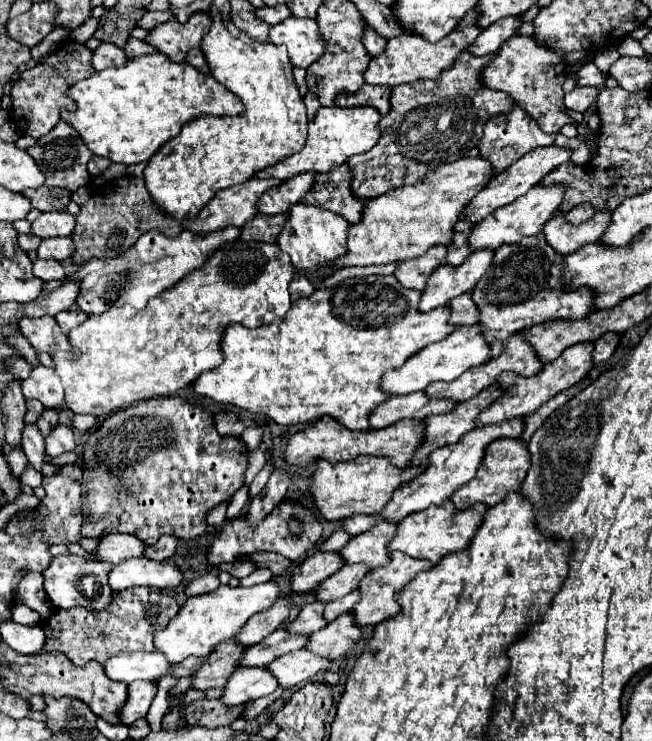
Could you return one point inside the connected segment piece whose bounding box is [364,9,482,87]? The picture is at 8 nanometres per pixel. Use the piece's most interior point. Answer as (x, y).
(410, 57)

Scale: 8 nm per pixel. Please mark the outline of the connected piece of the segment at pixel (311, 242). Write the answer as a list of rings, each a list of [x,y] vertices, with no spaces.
[[[298,203],[290,211],[290,217],[276,243],[284,253],[290,255],[290,263],[294,267],[295,275],[296,272],[310,271],[310,269],[316,269],[318,265],[328,265],[328,263],[334,263],[336,259],[344,257],[348,227],[350,227],[350,223],[332,211]]]

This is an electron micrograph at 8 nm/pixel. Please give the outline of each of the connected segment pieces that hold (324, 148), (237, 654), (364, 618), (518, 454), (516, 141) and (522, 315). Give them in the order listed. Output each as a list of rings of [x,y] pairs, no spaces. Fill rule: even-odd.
[[[320,107],[316,117],[308,125],[306,147],[300,153],[294,153],[294,157],[288,157],[286,161],[272,165],[262,173],[256,173],[256,177],[278,177],[280,181],[288,181],[290,177],[306,171],[326,173],[328,169],[346,163],[346,159],[350,159],[352,155],[370,151],[378,143],[378,139],[382,137],[382,131],[378,127],[380,117],[382,115],[374,107]]]
[[[236,639],[224,641],[214,649],[214,653],[208,655],[208,659],[202,663],[202,669],[194,673],[194,689],[210,689],[210,687],[224,687],[238,669],[238,663],[242,661],[242,653],[246,653],[246,647],[240,645]]]
[[[392,551],[392,561],[384,567],[372,569],[370,575],[366,575],[366,579],[362,581],[362,585],[360,585],[362,601],[358,601],[358,605],[352,609],[356,613],[356,621],[360,621],[360,625],[378,625],[382,621],[398,617],[398,613],[402,613],[402,607],[398,605],[400,591],[414,579],[416,573],[430,571],[430,569],[432,569],[430,561],[414,559],[402,551]]]
[[[522,439],[492,441],[486,447],[484,467],[478,471],[478,477],[474,477],[474,481],[470,481],[462,489],[458,489],[458,493],[454,493],[454,497],[452,497],[452,501],[458,509],[468,509],[474,503],[496,505],[506,497],[506,493],[518,491],[518,485],[522,485],[528,469],[530,469],[530,451],[528,451],[526,441],[522,441]]]
[[[514,107],[510,113],[504,113],[502,117],[492,117],[486,125],[484,125],[484,137],[478,143],[480,149],[480,157],[488,159],[494,165],[494,175],[506,171],[512,163],[516,163],[522,155],[526,155],[530,149],[536,147],[546,147],[554,143],[554,135],[546,135],[538,129],[536,121],[520,107]]]
[[[544,233],[524,237],[518,243],[502,245],[494,253],[494,263],[482,281],[474,287],[472,299],[480,309],[480,325],[484,327],[486,341],[492,357],[502,353],[504,341],[532,325],[552,319],[582,319],[594,311],[596,291],[590,287],[564,289],[564,267],[566,257],[546,243]]]

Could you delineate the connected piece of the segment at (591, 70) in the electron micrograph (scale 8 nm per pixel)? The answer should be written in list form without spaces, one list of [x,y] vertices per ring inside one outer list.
[[[594,63],[582,65],[578,69],[578,73],[576,73],[578,85],[600,85],[600,83],[604,83],[606,77],[608,77],[608,73],[604,73],[598,67],[594,67]]]

